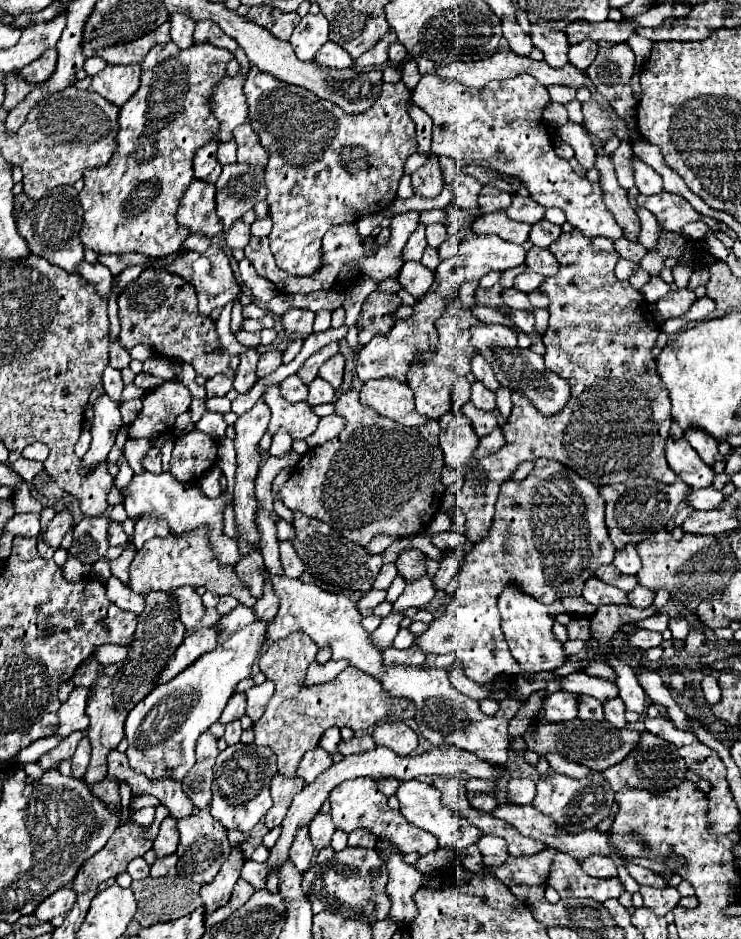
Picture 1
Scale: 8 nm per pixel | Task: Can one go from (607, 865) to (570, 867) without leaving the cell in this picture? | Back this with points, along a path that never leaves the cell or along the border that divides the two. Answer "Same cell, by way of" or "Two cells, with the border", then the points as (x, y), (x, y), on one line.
Two cells, with the border (581, 861), (582, 870), (584, 872), (587, 872), (590, 876), (593, 876), (594, 878), (618, 877)

